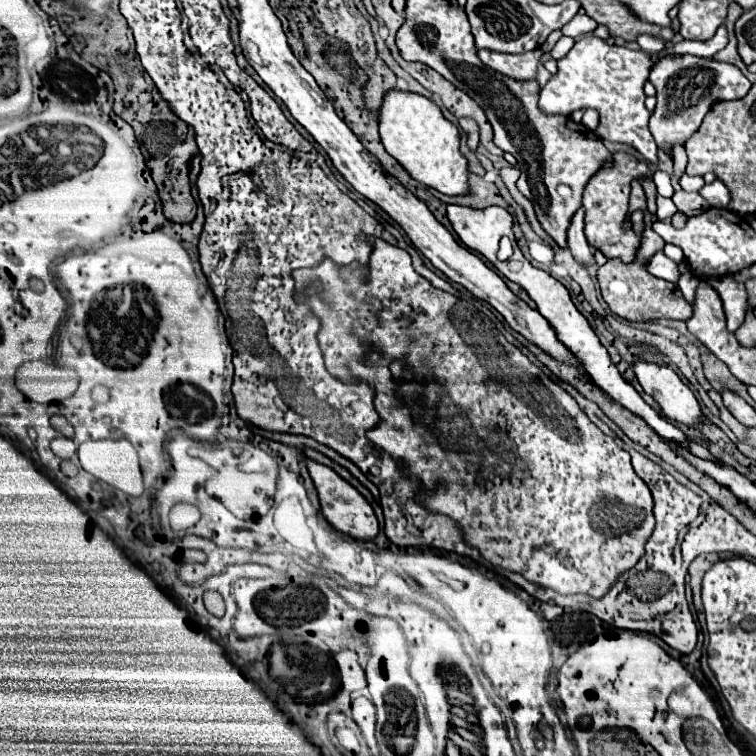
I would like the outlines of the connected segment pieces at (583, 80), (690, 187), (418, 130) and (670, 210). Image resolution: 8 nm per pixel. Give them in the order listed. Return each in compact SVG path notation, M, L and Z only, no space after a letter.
M722 25L712 39L700 41L680 41L670 47L666 47L660 55L648 55L644 51L632 51L628 47L610 45L594 35L586 35L574 43L570 53L558 61L558 73L552 75L552 79L546 83L546 87L540 93L540 109L550 115L570 115L576 109L596 109L600 113L600 127L598 135L606 141L616 143L628 143L634 149L640 151L640 155L656 163L656 141L650 135L648 119L650 111L644 107L644 83L648 81L650 69L654 63L664 55L696 55L710 59L714 53L724 49L728 43L726 27Z
M684 172L679 180L679 184L686 192L699 192L705 185L705 181L703 177L689 176L686 172Z
M390 91L380 107L380 137L386 151L424 187L444 195L468 195L468 159L460 153L460 131L444 119L436 103L422 95Z
M656 197L656 205L658 205L658 211L656 211L656 217L658 219L672 219L674 213L678 211L676 205L672 203L672 199L666 199L666 197Z

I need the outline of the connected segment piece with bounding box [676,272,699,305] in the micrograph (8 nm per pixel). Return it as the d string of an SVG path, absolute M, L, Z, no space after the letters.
M691 272L682 274L678 282L676 283L676 286L680 291L682 291L682 294L684 295L684 298L688 303L692 305L694 302L694 295L696 287L698 286L699 279L692 275Z

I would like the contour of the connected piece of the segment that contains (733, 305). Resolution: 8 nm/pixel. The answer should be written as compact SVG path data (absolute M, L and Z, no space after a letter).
M732 275L724 277L706 277L706 283L720 295L728 331L736 331L744 323L744 315L748 311L748 291L744 283L736 281Z

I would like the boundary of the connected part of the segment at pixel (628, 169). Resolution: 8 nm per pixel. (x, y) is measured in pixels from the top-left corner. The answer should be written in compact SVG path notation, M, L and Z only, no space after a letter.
M612 153L608 161L592 175L586 183L582 205L586 209L586 239L588 245L602 251L606 259L620 259L622 263L632 263L636 259L636 251L640 247L642 235L634 233L634 229L624 229L624 219L630 215L628 211L628 197L630 197L630 183L644 181L652 177L648 163L640 161L628 153Z

